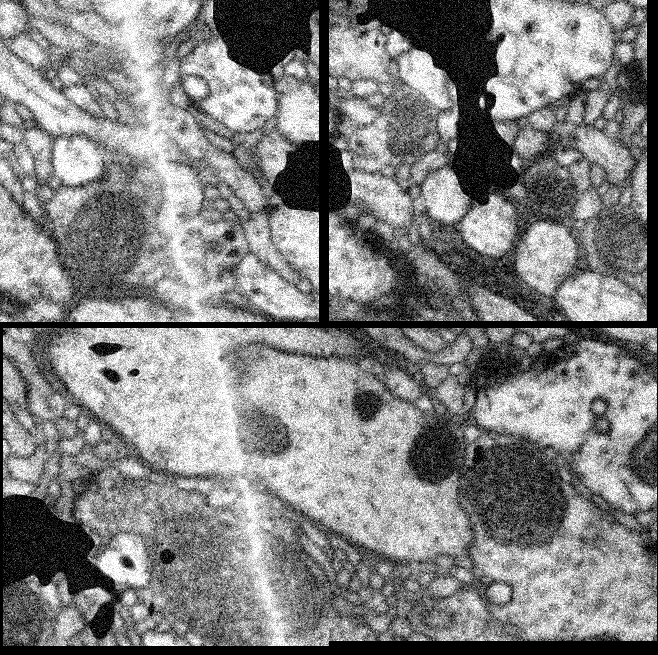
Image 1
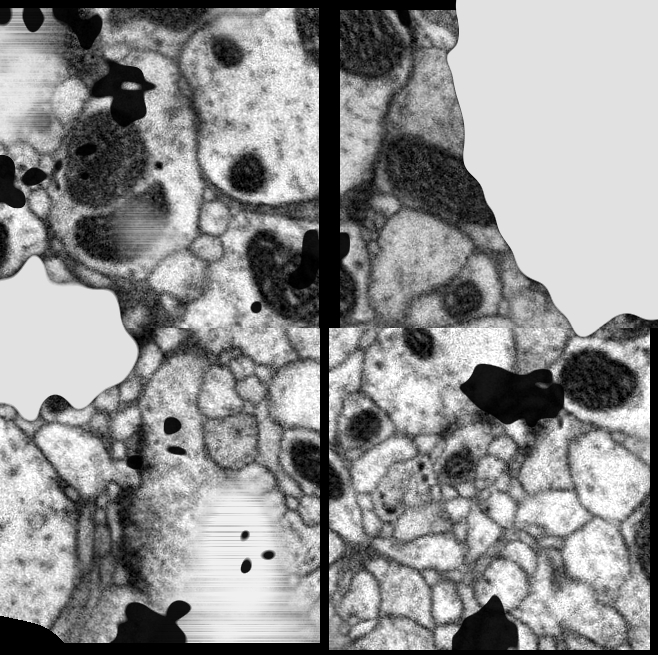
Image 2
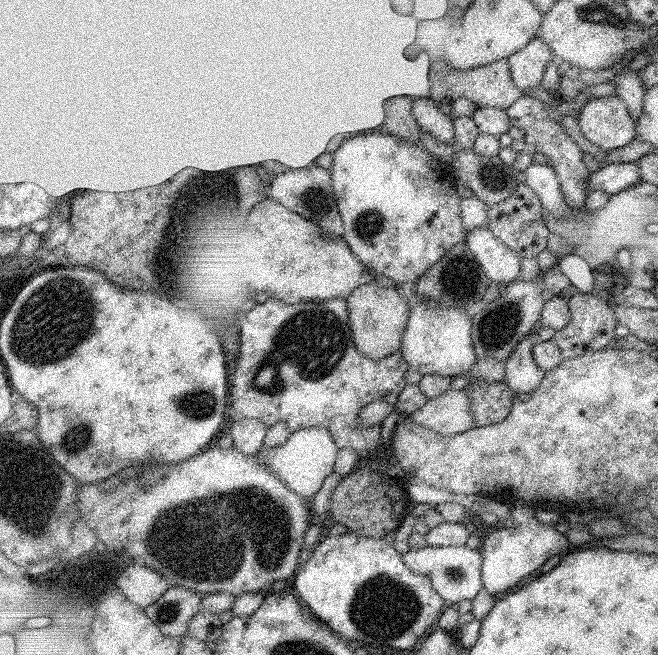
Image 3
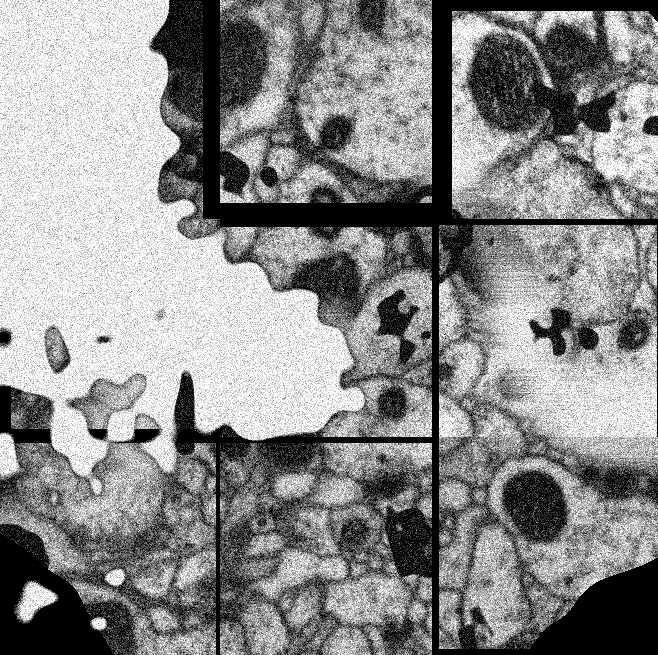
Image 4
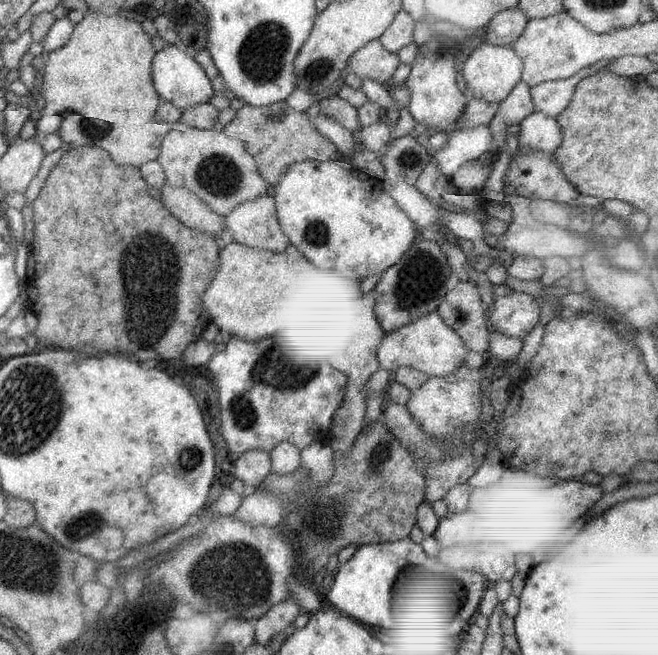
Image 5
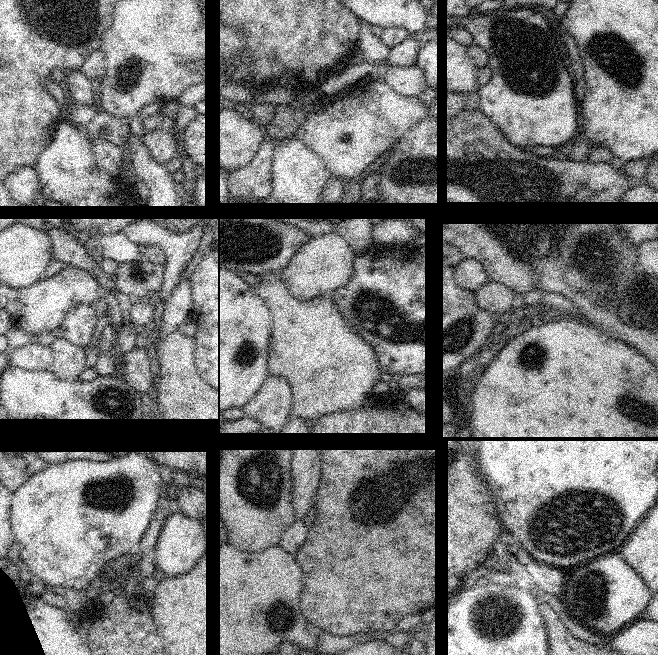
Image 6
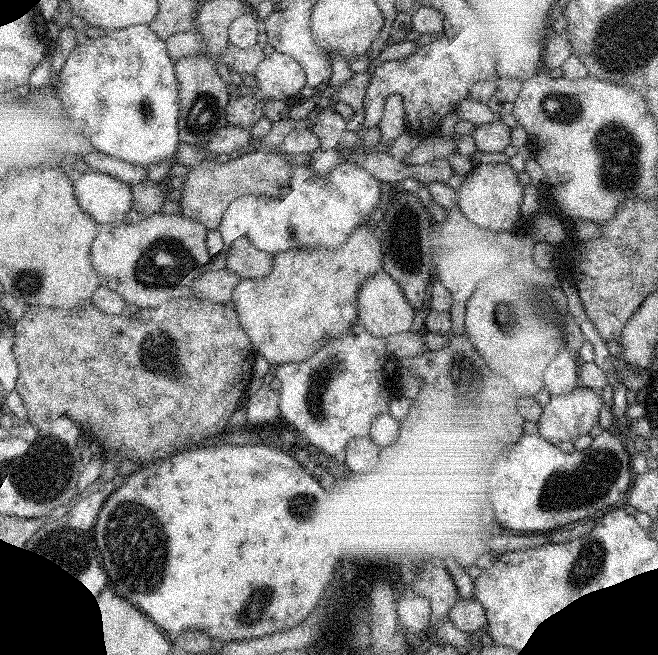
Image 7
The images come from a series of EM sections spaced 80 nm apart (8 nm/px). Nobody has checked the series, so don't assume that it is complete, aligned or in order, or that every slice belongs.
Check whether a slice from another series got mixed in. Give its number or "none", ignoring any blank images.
1

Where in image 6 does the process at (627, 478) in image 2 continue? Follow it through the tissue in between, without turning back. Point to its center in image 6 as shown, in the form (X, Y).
(108, 402)

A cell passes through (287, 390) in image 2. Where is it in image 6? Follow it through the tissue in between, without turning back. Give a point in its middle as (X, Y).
(300, 174)

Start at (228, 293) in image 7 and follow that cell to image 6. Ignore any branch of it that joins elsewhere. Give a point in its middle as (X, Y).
(305, 471)

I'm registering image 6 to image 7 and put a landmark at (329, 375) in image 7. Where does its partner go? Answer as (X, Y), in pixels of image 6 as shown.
(388, 318)

